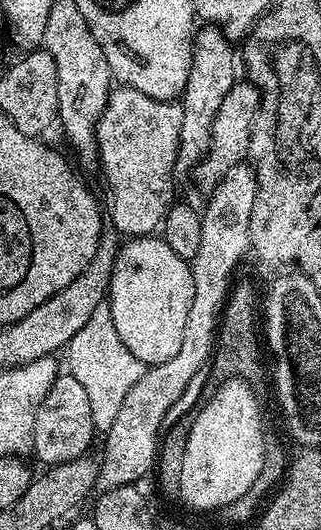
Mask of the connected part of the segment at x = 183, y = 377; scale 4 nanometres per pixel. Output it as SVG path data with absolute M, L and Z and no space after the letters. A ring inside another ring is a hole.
M245 163L227 171L225 178L208 194L206 201L209 202L203 205L201 215L202 241L199 242L198 254L191 262L193 298L191 311L187 311L187 327L183 327L183 343L179 343L179 351L175 351L167 363L148 366L139 383L127 391L127 399L123 399L123 407L119 407L119 415L115 415L115 423L111 423L104 434L105 450L99 456L97 474L97 485L102 490L137 485L140 477L148 473L150 476L157 460L159 438L166 424L165 416L188 391L189 384L198 380L197 372L201 368L202 372L210 364L221 314L225 311L225 302L229 300L229 291L235 281L233 272L244 259L245 252L248 254L251 249L251 211L257 194L257 174Z

